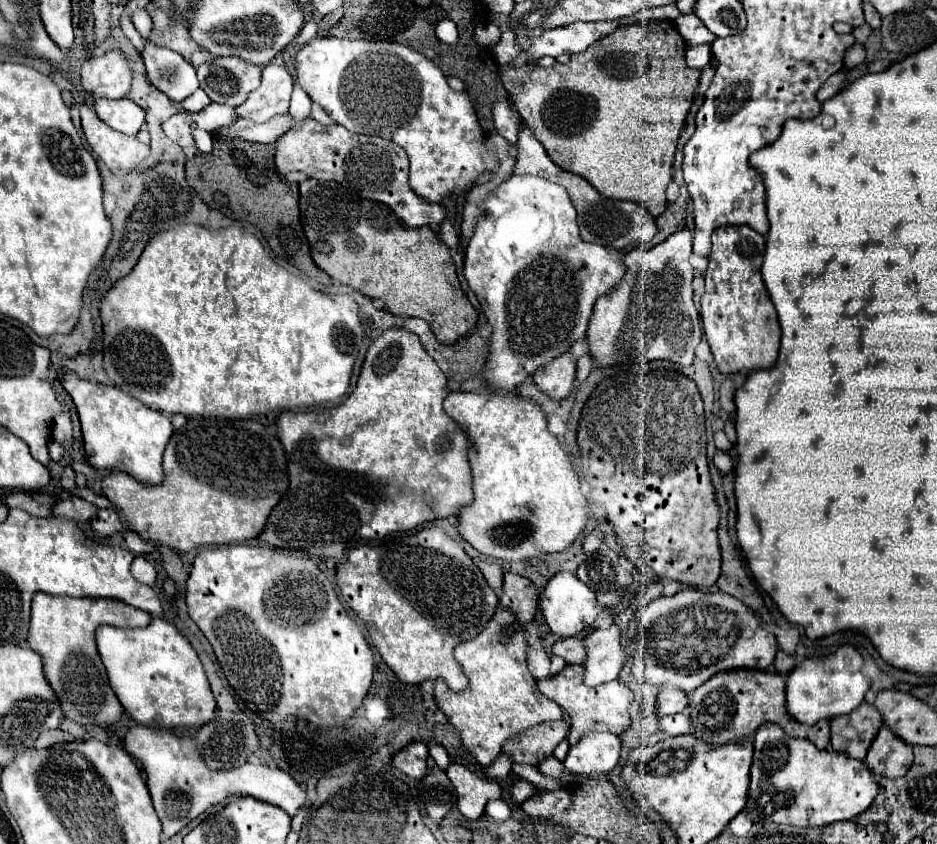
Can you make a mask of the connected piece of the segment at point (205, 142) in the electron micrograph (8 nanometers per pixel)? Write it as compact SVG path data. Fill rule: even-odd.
M197 129L197 131L195 131L195 141L197 141L197 149L199 149L201 153L211 153L211 151L213 151L213 137L211 137L207 131Z

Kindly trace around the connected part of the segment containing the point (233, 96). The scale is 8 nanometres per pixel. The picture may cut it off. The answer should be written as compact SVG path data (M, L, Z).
M215 57L197 67L201 89L215 103L241 105L261 83L261 69L239 57Z

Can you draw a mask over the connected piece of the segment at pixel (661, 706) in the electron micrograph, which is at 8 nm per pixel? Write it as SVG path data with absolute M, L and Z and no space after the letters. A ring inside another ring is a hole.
M661 687L657 693L657 715L673 715L673 713L681 713L683 709L687 709L689 701L687 695L679 689L673 687Z

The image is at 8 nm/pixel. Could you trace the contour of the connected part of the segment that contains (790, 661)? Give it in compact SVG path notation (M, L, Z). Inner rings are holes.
M777 653L777 659L773 663L773 669L779 673L779 675L787 675L795 665L795 657L793 655L785 655L785 653Z

